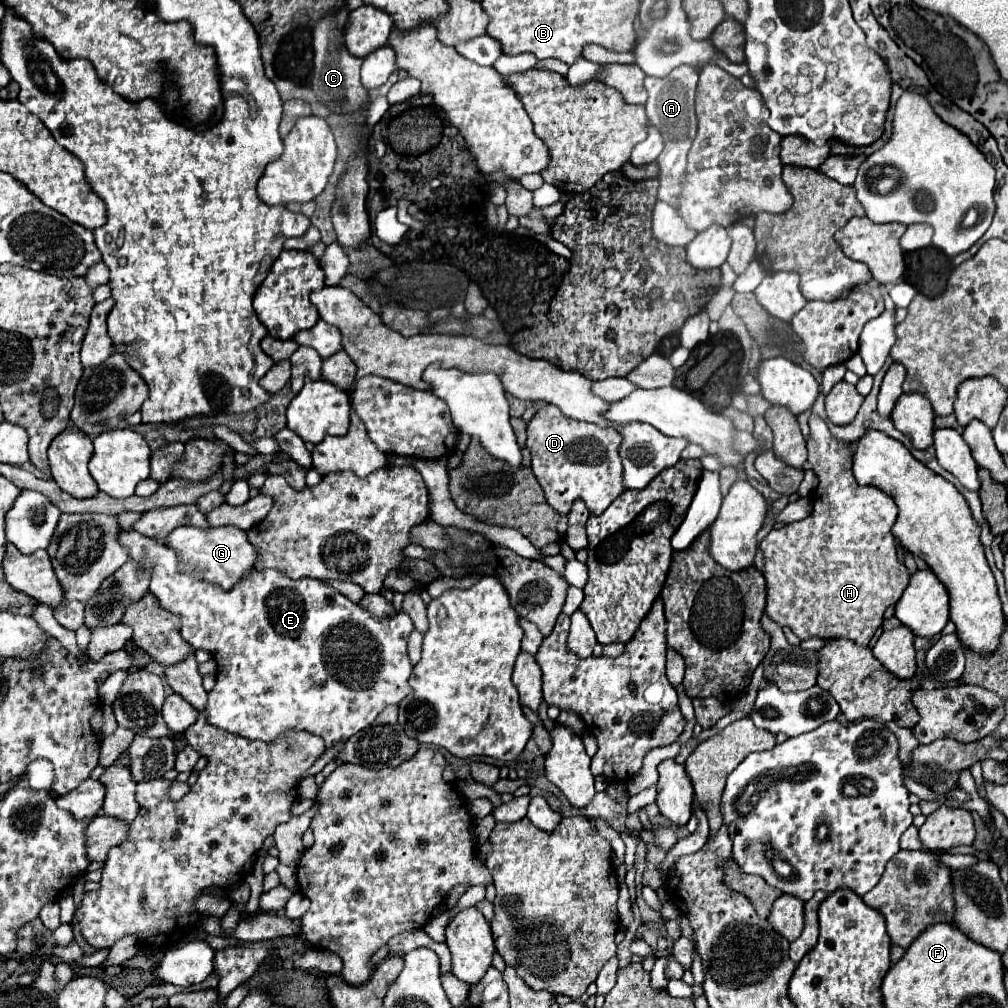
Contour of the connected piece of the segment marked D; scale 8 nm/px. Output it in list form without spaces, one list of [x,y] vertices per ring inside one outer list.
[[[551,404],[541,408],[527,426],[527,448],[547,504],[559,514],[569,514],[573,502],[581,498],[593,516],[601,516],[613,498],[625,490],[619,456],[621,440],[619,432],[611,426],[571,420]]]

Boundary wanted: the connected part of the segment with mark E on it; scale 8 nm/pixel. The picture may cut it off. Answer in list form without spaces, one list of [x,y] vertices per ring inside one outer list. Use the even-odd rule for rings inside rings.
[[[121,532],[123,538],[123,544],[127,546],[129,550],[129,556],[143,568],[149,572],[151,576],[151,588],[149,592],[161,602],[163,608],[175,612],[175,614],[181,614],[181,636],[193,646],[193,648],[203,648],[211,654],[215,654],[215,662],[217,662],[217,684],[215,688],[209,692],[209,702],[207,702],[207,716],[209,716],[209,722],[217,728],[223,728],[223,730],[229,730],[233,734],[239,734],[239,736],[245,736],[249,740],[263,740],[263,742],[271,742],[275,740],[279,734],[287,732],[289,728],[295,728],[295,730],[307,730],[311,734],[317,734],[325,740],[325,746],[331,748],[333,742],[339,742],[339,740],[347,740],[351,738],[353,734],[357,734],[359,730],[367,728],[377,716],[379,712],[389,706],[389,704],[399,704],[409,692],[409,676],[411,676],[411,662],[407,658],[407,634],[413,630],[413,622],[407,614],[399,612],[397,618],[389,618],[389,620],[375,620],[371,618],[363,608],[359,608],[355,602],[351,602],[349,598],[345,598],[343,594],[339,594],[337,590],[321,584],[319,580],[313,580],[313,578],[299,578],[299,580],[291,580],[287,578],[283,572],[279,570],[253,570],[249,574],[249,578],[243,578],[243,582],[235,584],[231,590],[223,590],[215,584],[209,584],[205,580],[199,578],[199,574],[195,572],[181,572],[179,570],[179,554],[165,546],[163,542],[157,542],[153,538],[147,538],[139,532]]]

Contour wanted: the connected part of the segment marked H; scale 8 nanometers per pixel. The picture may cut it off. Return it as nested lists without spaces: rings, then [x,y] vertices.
[[[811,414],[811,438],[807,440],[807,462],[819,478],[813,494],[813,510],[807,518],[771,530],[761,550],[765,556],[763,576],[767,580],[767,606],[765,612],[779,626],[789,626],[801,640],[807,638],[847,638],[859,646],[867,646],[875,630],[883,622],[883,614],[893,606],[909,584],[909,570],[899,562],[891,526],[897,518],[897,506],[891,496],[875,486],[859,486],[851,472],[851,448],[845,442],[831,438],[825,422]]]

